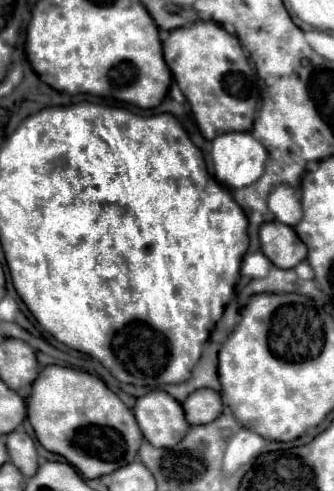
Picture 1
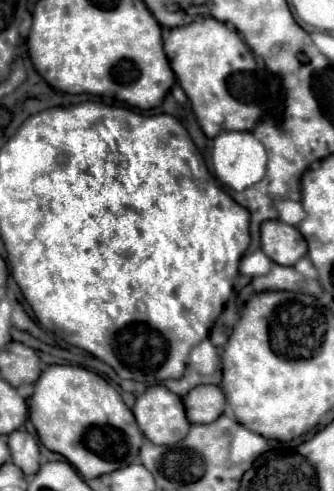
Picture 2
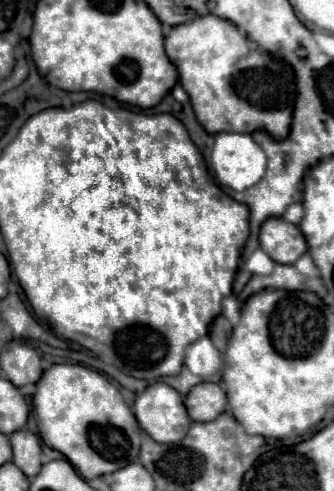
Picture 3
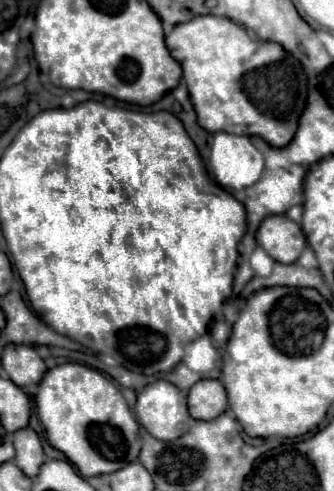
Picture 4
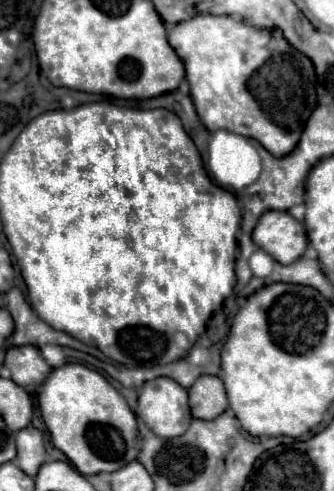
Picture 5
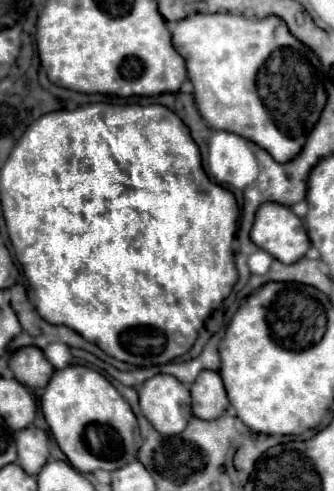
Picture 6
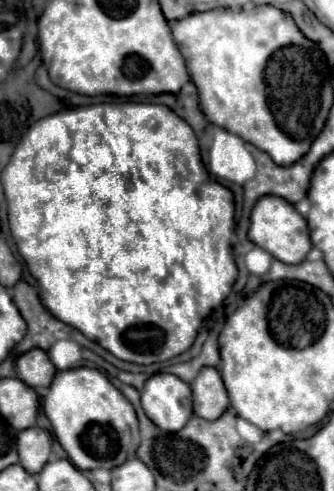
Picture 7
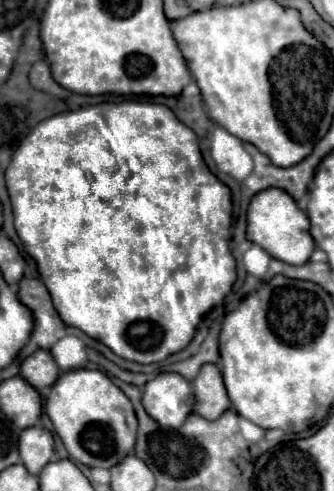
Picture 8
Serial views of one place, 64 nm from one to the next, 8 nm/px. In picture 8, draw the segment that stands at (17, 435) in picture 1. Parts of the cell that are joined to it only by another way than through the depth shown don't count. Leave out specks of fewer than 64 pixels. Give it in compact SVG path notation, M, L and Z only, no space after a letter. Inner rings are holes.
M40 426L24 428L20 434L20 458L22 464L32 474L40 474L40 470L50 462L54 454L54 436Z

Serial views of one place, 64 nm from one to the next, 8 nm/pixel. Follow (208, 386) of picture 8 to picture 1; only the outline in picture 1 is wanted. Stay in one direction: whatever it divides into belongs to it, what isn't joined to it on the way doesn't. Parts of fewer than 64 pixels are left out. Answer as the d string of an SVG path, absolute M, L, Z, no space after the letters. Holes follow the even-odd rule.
M200 388L192 392L184 402L184 412L188 424L210 424L222 414L222 398L220 392L210 390L210 388Z

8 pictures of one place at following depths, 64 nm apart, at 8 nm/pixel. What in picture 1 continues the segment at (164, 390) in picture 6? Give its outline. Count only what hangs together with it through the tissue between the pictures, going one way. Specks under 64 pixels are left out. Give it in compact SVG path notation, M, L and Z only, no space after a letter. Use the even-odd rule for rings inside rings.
M164 390L140 396L132 410L144 438L156 448L176 446L190 428L180 402Z

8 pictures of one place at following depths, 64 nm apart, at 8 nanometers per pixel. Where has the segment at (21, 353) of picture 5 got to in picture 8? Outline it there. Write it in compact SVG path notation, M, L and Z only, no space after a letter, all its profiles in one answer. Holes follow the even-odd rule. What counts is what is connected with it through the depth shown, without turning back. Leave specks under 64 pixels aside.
M38 350L22 362L20 376L28 380L34 388L46 388L58 380L60 368L48 350Z

